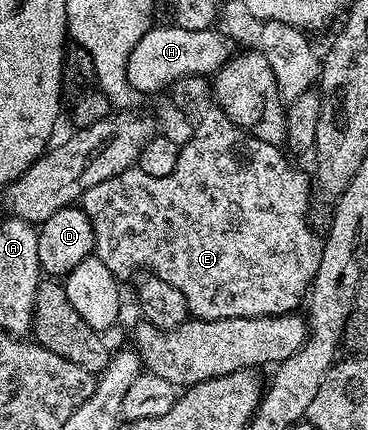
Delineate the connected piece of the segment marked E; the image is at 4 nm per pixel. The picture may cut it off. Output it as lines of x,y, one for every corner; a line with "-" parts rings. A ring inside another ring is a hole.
199,75
197,77
183,77
181,81
177,82
176,90
187,101
188,104
194,108
192,112
192,132
190,140
185,145
181,146
178,151
178,159
176,161
176,167
172,171
172,175
164,175
163,177
153,177
152,175
144,175
144,171
140,171
138,168
132,168
128,171
124,171
120,175
112,175
112,179
104,179
104,183
96,183
96,187
88,187
88,191
80,199
80,206
84,212
87,213
89,219
91,219
92,228
95,231
95,245
94,253
102,262
104,267
108,267
108,271
112,271
115,277
119,279
125,279
133,269
138,269
143,265
143,270
149,271
153,276
164,279
164,283
172,283
172,287
176,287
176,291
180,291
180,295
184,295
186,300
186,308
197,320
200,321
220,321
223,317
279,317
282,313
295,312
299,307
298,304
303,304
304,298
309,294
311,285
314,284
314,276
316,271
320,267
320,255
322,254
322,242
323,238
318,235
317,231
310,226
310,181
306,178
306,173
302,169
294,169
294,165
285,157
281,152
283,151
279,146
272,143
264,143
260,139
256,139
250,133
245,133
242,128
228,117
218,102
212,99
212,85
205,76

